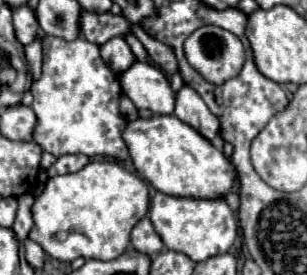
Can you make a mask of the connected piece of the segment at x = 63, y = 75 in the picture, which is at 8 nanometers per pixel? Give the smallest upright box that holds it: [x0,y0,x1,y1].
[31,35,129,161]

